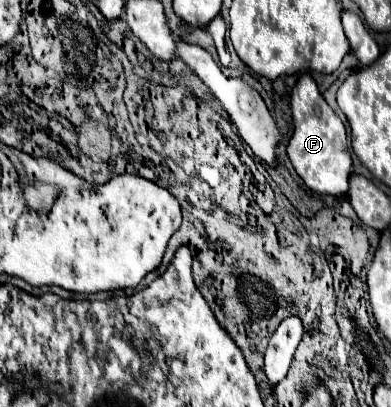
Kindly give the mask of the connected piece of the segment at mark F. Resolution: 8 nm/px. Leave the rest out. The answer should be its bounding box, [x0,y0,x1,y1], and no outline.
[287,73,351,195]

